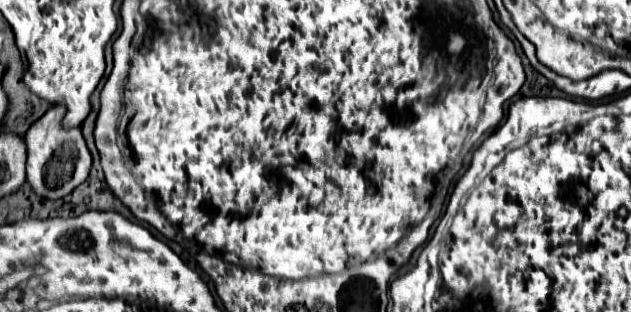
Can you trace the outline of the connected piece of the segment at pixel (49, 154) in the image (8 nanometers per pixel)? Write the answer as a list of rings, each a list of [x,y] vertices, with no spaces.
[[[55,106],[31,126],[25,134],[25,146],[27,146],[27,182],[31,184],[33,192],[47,200],[59,200],[67,194],[71,194],[81,182],[87,180],[91,170],[91,154],[83,140],[83,134],[79,128],[63,130],[63,108]]]

